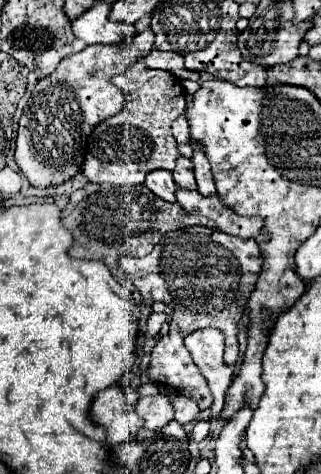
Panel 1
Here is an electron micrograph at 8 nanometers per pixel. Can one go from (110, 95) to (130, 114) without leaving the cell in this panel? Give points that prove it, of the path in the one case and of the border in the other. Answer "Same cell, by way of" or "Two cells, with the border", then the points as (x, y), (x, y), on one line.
Two cells, with the border (92, 133), (93, 127), (120, 112), (125, 104), (122, 91), (117, 86), (110, 84), (110, 78), (125, 72), (132, 64), (135, 64)

